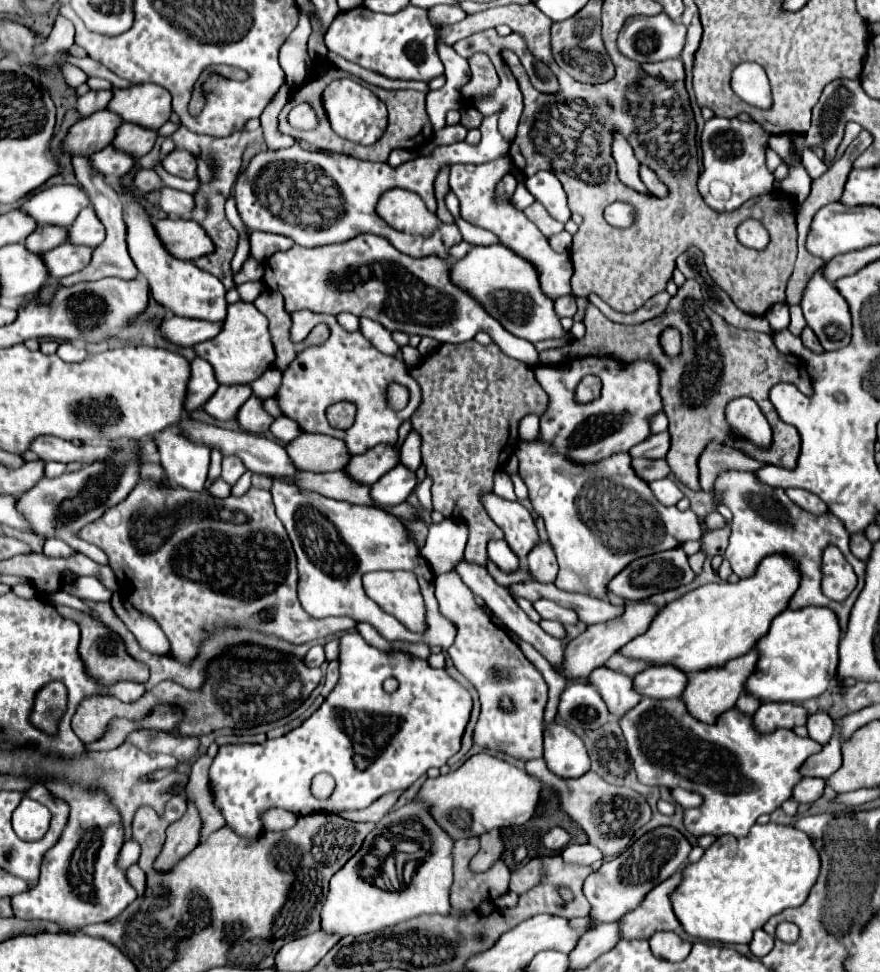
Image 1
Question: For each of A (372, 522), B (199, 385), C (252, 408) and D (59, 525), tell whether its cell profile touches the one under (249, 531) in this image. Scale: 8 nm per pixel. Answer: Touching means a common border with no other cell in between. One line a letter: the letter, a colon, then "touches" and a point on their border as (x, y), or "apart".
A: touches (324, 617)
B: apart
C: apart
D: touches (98, 518)

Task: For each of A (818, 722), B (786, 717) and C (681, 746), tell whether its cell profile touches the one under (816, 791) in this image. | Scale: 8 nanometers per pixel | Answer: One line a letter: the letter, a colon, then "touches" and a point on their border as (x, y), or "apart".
A: apart
B: apart
C: touches (794, 787)

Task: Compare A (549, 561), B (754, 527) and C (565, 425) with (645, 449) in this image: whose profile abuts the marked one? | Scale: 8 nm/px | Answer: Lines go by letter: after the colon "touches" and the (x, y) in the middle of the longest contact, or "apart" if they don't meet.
A: apart
B: apart
C: touches (640, 442)

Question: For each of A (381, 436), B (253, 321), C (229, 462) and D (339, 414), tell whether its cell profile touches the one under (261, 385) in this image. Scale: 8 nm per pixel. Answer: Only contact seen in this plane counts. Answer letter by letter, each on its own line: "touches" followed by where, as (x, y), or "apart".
A: touches (280, 385)
B: touches (261, 374)
C: apart
D: apart

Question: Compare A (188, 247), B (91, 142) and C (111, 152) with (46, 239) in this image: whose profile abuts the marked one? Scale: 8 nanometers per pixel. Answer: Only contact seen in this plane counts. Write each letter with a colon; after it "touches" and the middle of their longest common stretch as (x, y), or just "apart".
A: apart
B: apart
C: apart

